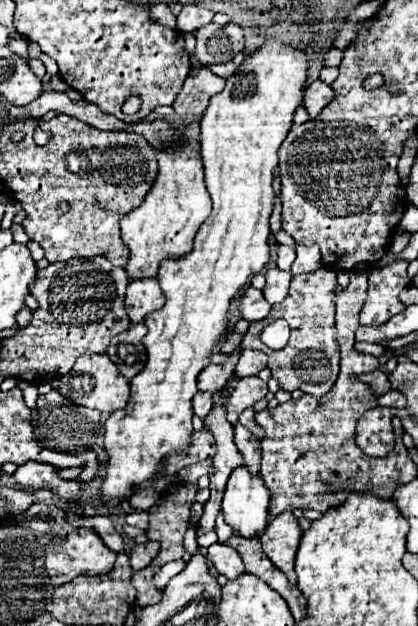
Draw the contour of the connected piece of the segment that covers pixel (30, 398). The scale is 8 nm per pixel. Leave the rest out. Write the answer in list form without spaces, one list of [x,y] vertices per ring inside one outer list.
[[[18,380],[18,388],[22,390],[22,396],[24,396],[24,402],[28,408],[36,406],[36,398],[38,398],[38,388],[30,382],[24,382],[24,380]]]

